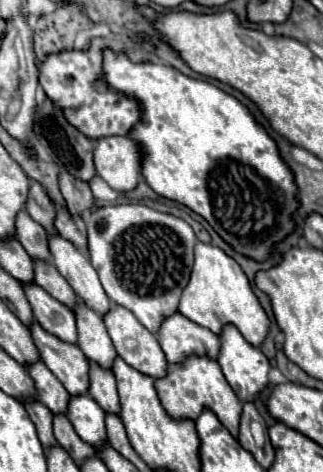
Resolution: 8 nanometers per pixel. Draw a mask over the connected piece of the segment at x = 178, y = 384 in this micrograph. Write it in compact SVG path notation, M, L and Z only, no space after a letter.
M190 355L180 363L168 363L166 375L160 379L154 379L154 387L158 391L158 397L164 405L164 409L180 419L180 417L188 417L188 419L196 419L202 413L202 407L210 407L216 417L220 419L220 423L230 429L230 433L234 437L238 437L238 421L242 415L242 401L236 397L234 389L228 385L220 365L216 359L210 359L206 355Z

